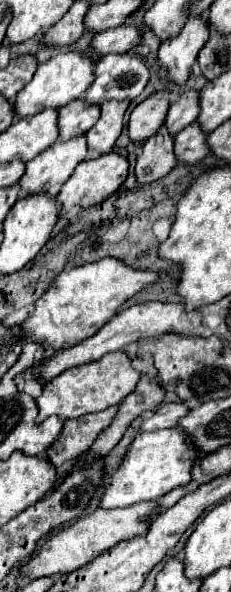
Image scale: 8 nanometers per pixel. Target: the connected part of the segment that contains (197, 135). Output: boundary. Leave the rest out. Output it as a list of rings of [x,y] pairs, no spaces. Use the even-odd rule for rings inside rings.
[[[198,122],[180,130],[176,134],[176,158],[186,164],[194,164],[194,162],[202,160],[210,152],[210,148],[206,144],[206,136],[208,134],[200,128]]]

